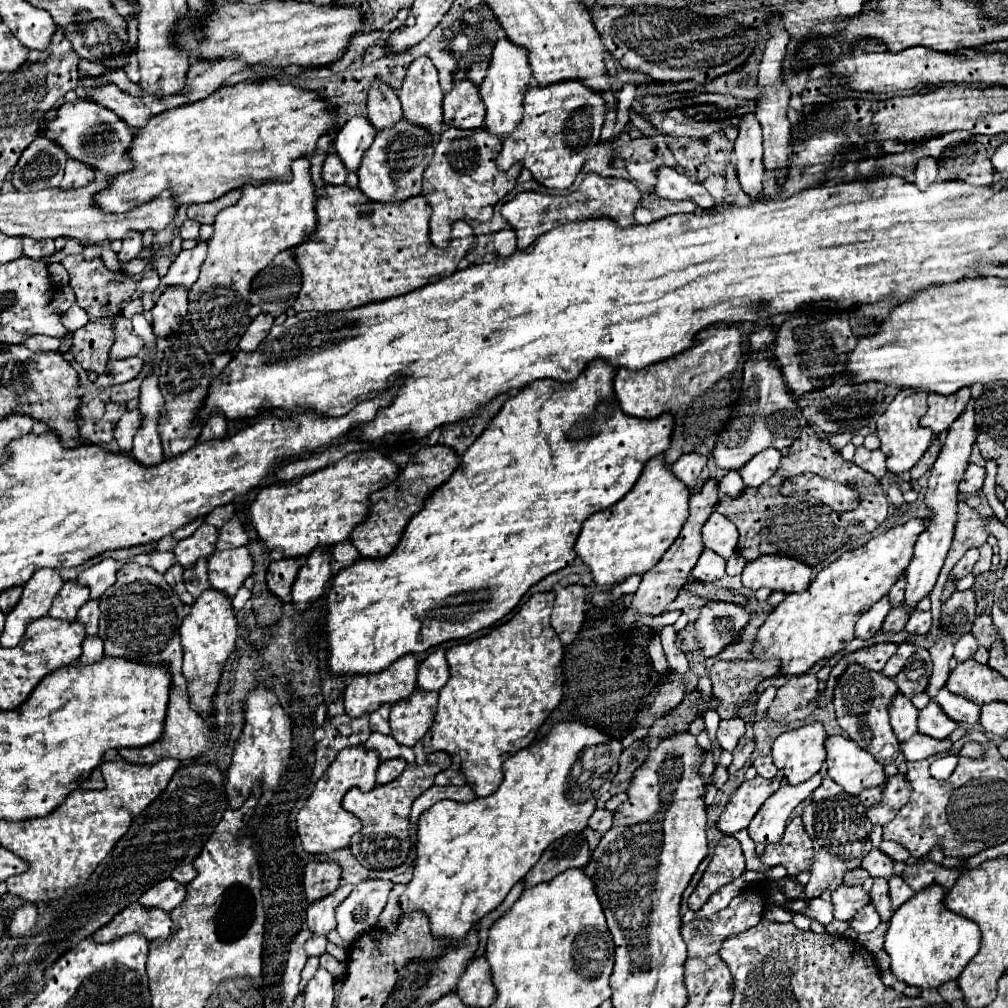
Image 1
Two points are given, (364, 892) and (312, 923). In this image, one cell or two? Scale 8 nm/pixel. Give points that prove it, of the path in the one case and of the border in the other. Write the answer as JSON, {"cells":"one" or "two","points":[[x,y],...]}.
{"cells":"two","points":[[336,930],[337,907],[347,897],[349,897],[349,895],[353,892],[353,889],[356,887],[356,885]]}

